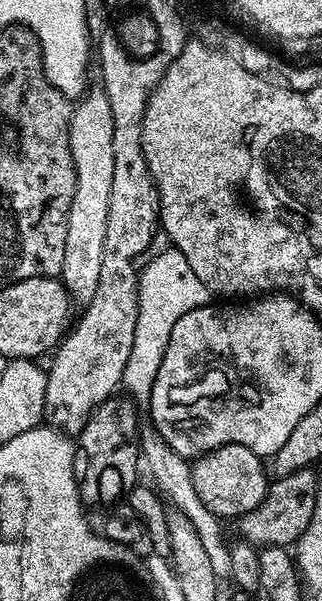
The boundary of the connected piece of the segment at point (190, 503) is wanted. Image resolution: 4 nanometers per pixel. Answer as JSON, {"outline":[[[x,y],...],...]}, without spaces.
{"outline":[[[150,423],[144,424],[140,428],[139,451],[142,460],[144,462],[147,460],[147,469],[151,472],[152,479],[150,478],[150,480],[153,482],[154,488],[166,500],[168,497],[179,508],[176,509],[178,516],[184,517],[193,527],[193,531],[197,531],[197,539],[201,539],[201,547],[205,547],[205,555],[209,555],[209,563],[213,565],[215,574],[230,574],[229,555],[231,551],[228,544],[225,541],[223,543],[223,529],[219,526],[222,525],[220,518],[216,517],[213,511],[209,511],[209,507],[205,507],[205,503],[201,503],[201,498],[197,495],[196,488],[193,487],[191,465],[188,460],[174,453],[168,447],[167,442],[163,440],[163,436]]]}

